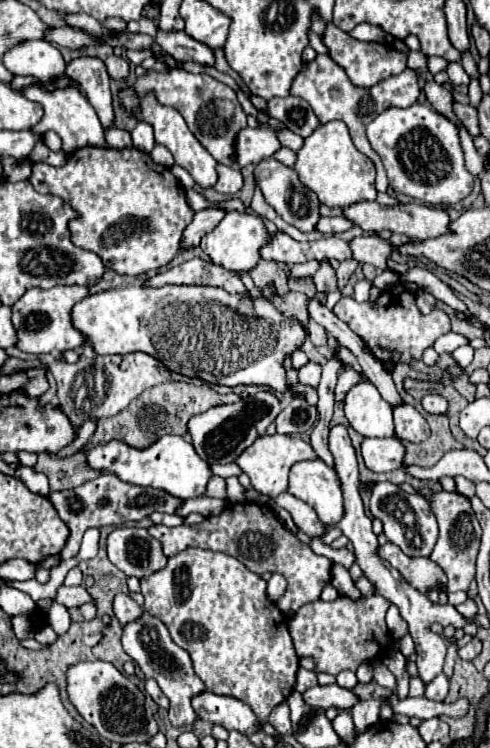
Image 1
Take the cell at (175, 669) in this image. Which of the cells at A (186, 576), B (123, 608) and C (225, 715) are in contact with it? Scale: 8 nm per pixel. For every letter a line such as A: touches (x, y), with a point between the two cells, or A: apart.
A: touches (179, 646)
B: touches (135, 620)
C: touches (193, 706)

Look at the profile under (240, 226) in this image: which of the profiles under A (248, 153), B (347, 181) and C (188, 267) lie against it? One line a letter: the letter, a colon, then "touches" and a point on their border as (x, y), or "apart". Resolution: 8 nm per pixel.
A: apart
B: apart
C: touches (225, 268)

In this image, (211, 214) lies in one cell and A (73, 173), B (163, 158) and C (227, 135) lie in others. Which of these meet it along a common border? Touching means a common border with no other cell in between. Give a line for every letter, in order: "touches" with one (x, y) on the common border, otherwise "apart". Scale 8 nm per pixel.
A: touches (185, 228)
B: apart
C: apart

